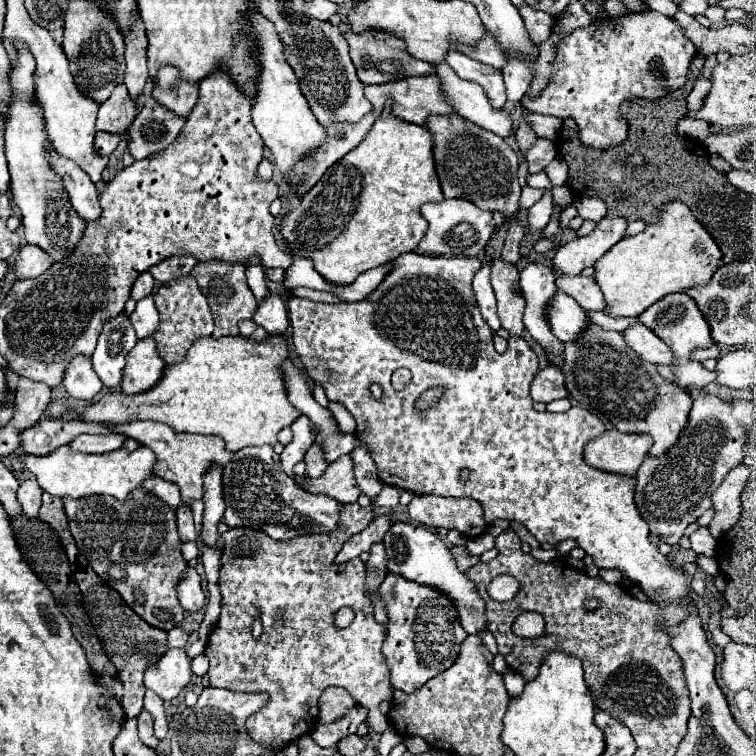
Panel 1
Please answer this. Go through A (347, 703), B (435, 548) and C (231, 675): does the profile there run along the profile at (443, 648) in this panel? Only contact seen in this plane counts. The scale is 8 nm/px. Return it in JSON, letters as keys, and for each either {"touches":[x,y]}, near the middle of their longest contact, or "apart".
{"A":"apart","B":{"touches":[439,592]},"C":{"touches":[385,660]}}

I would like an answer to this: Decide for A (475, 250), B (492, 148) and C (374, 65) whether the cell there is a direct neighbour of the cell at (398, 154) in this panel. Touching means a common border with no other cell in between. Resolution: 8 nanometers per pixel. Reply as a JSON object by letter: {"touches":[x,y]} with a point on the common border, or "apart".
{"A":{"touches":[424,218]},"B":{"touches":[434,161]},"C":"apart"}

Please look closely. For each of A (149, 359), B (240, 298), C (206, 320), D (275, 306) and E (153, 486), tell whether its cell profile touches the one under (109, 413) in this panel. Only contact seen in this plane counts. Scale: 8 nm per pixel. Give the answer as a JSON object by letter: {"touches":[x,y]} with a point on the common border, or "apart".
{"A":{"touches":[144,391]},"B":{"touches":[224,335]},"C":{"touches":[188,350]},"D":{"touches":[276,335]},"E":"apart"}

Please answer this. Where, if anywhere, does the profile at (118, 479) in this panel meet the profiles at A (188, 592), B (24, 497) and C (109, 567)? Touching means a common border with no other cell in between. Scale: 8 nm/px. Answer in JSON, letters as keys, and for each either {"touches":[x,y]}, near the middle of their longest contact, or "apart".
{"A":"apart","B":{"touches":[38,484]},"C":{"touches":[102,494]}}

